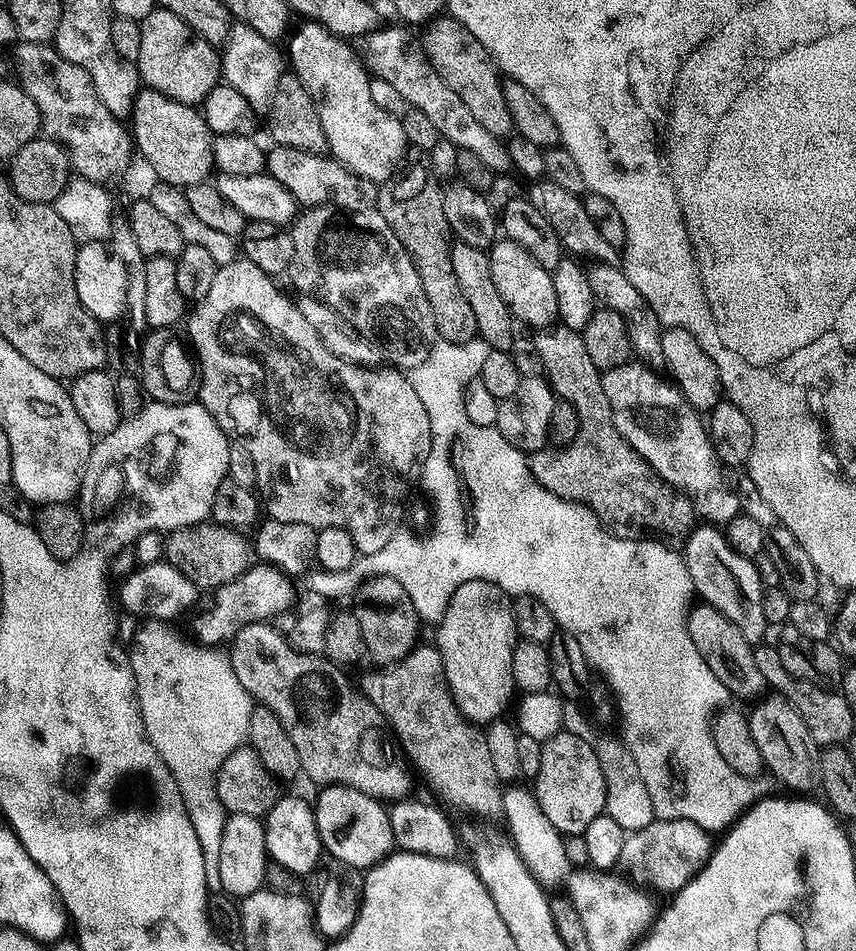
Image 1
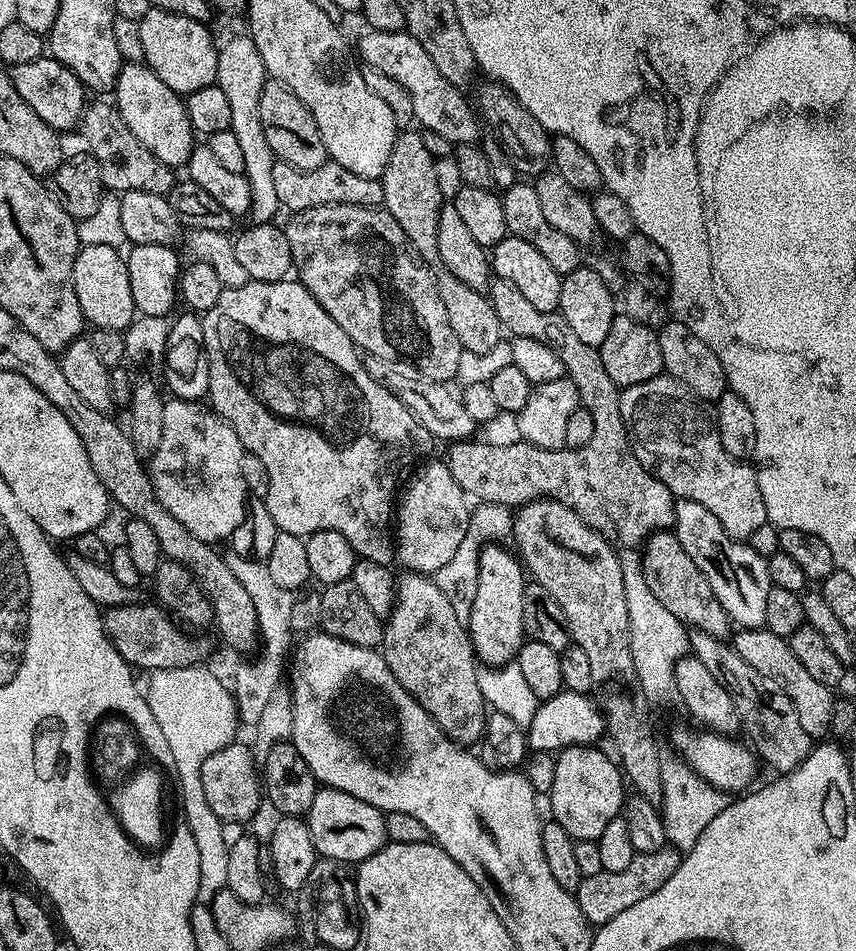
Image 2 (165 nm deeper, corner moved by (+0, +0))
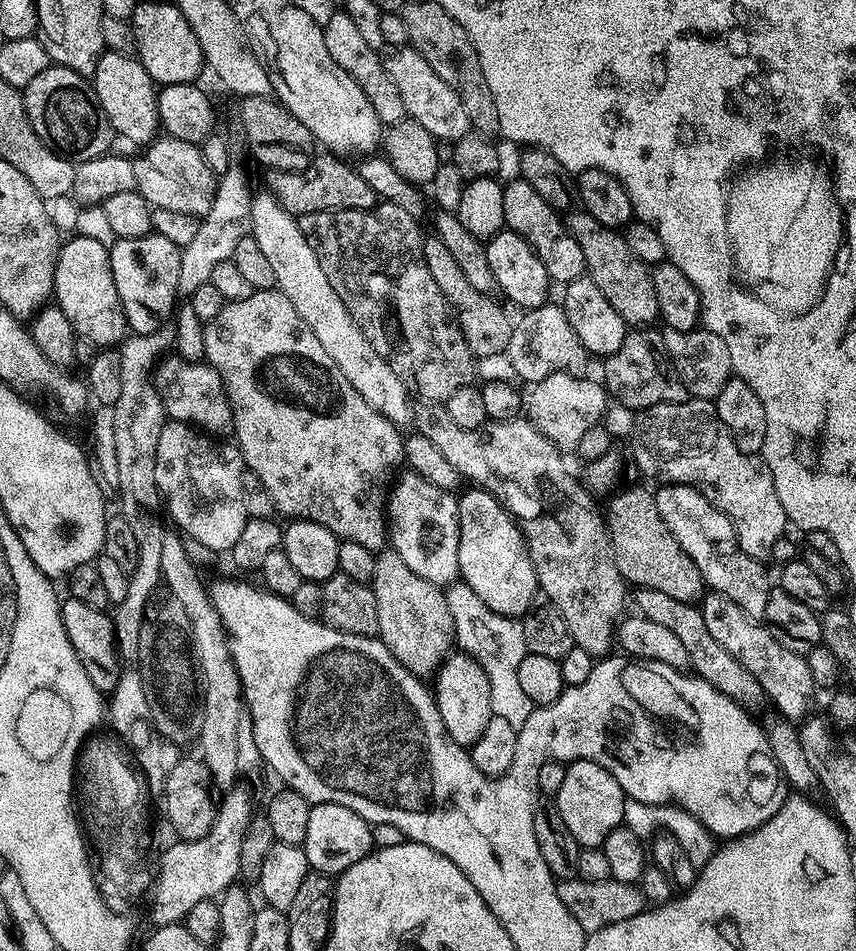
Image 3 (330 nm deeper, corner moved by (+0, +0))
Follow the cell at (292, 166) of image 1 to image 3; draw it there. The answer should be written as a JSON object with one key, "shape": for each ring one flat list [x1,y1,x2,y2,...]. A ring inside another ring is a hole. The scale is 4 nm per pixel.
{"shape":[[317,154,300,172,269,171,267,191,291,216,297,218,322,210,366,210,375,208,378,198,362,174,347,159,336,154]]}

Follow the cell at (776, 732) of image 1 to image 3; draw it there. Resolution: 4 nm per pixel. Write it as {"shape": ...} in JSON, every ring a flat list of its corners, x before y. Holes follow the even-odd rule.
{"shape":[[641,588,635,594,636,604,640,607,637,608,639,615,650,618,650,622,658,622,666,626,666,630,671,630,682,641,682,646,686,646,691,671,699,679,714,686,719,692,726,694,733,702,746,709,756,710,760,703,765,703,766,697,762,686,758,686,758,678,754,678,754,674,750,674,750,670,746,670,746,666,742,666,738,658,726,654,726,650,718,646,696,604,678,602,678,598,670,598,670,594,662,594,662,590,657,588]]}

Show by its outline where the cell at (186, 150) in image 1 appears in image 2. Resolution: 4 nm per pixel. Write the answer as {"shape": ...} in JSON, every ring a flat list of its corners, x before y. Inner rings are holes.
{"shape":[[128,62,121,67,116,79,115,96,114,107,116,113,120,115,122,122,126,122,130,134,134,134,136,141,146,150,150,150,150,154,154,154,154,158,159,164,164,164,167,168,173,170,179,169,179,164,180,167,187,165,189,154,194,147,194,133,190,126,188,109,181,93,170,90,170,86,166,86,166,82,162,82,162,78,158,78,158,74,154,74,154,70,150,70,147,64]]}

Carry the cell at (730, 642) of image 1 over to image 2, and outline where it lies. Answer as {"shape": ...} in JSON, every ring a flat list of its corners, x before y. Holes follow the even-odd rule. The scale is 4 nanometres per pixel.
{"shape":[[661,530,644,541,640,569,651,594,689,629,719,638,727,637,733,631,734,625,728,619,726,610,722,610,722,602,714,598,714,590,710,590,702,570,690,562,690,554,682,550,675,531]]}

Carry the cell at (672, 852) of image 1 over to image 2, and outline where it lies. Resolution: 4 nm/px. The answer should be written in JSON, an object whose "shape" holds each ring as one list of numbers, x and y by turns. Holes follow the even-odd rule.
{"shape":[[665,846,656,852,637,854,630,862,630,866,626,866,626,870,617,872,601,870,593,876,583,877,575,885,577,888,574,889,580,913,592,926,610,922,610,918,618,918,618,914,622,914,622,910,630,910,630,906,635,906,637,902,642,902,642,898,654,894,654,890,658,890,658,886,662,886,662,882,666,882,666,878,670,878,670,874,674,874,674,870,678,870,681,859,681,853,677,852,675,848]]}

